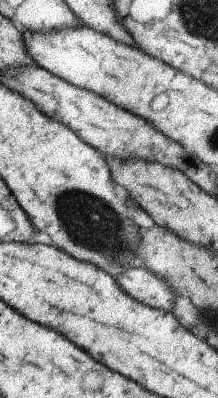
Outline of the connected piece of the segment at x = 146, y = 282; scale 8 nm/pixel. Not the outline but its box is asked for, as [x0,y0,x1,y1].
[115,268,174,311]

